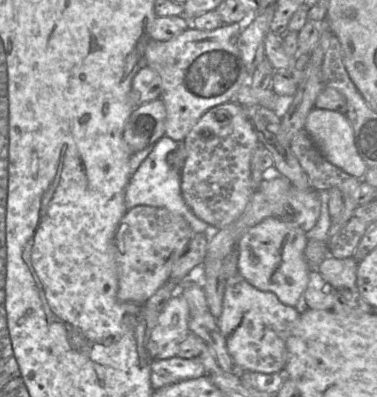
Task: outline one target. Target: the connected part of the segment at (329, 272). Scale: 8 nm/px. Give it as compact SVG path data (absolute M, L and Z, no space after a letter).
M327 255L317 270L334 287L357 289L357 267L358 262L353 257L335 258Z

